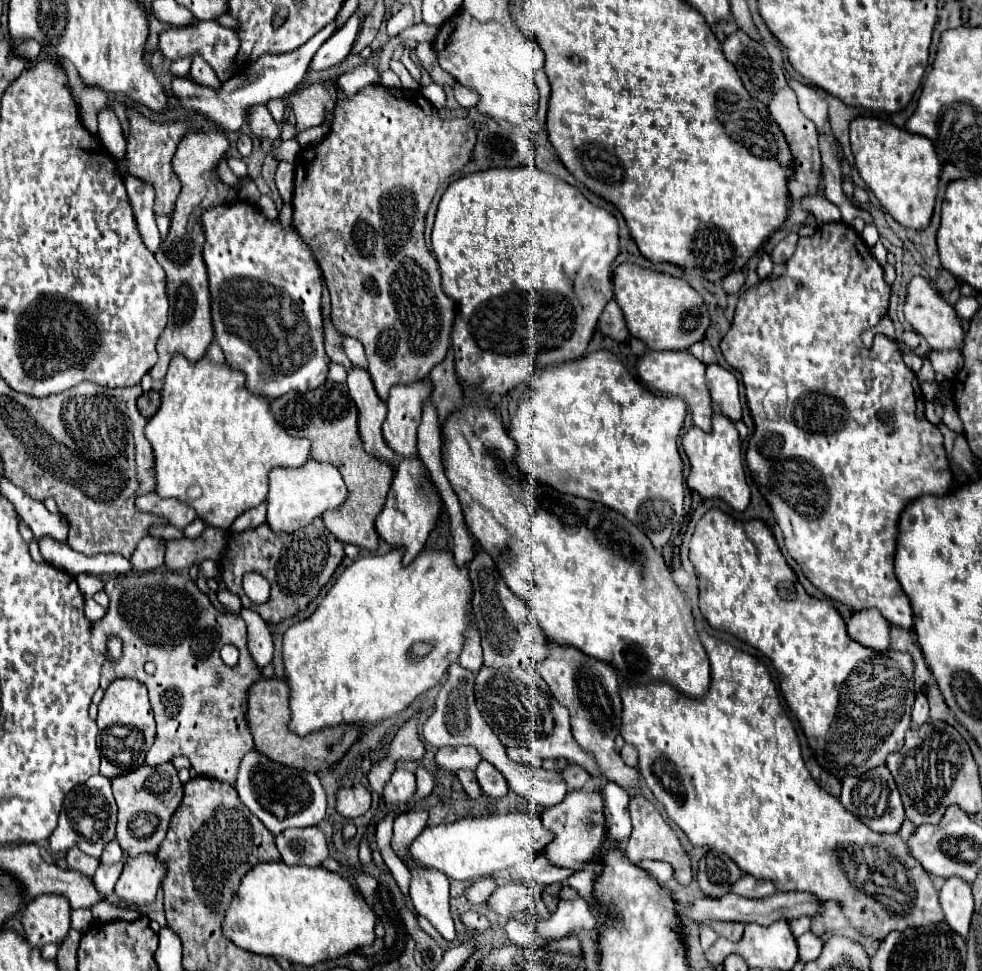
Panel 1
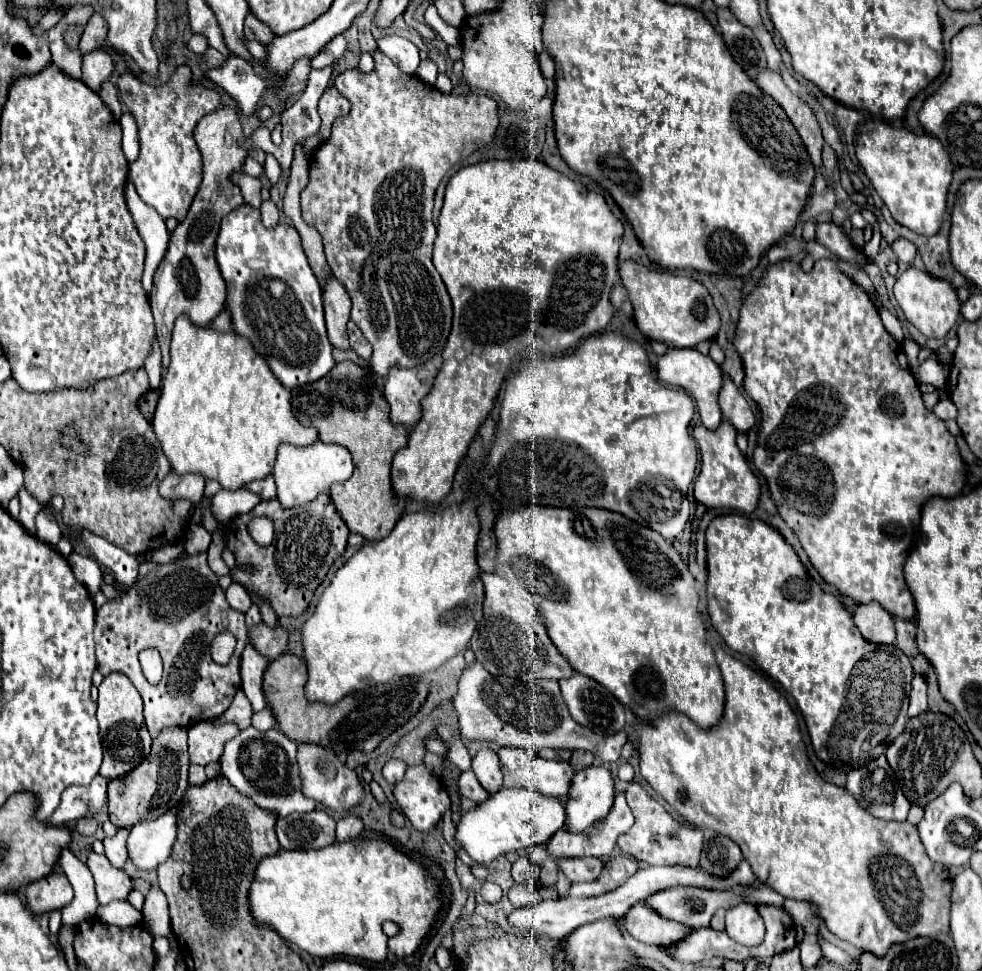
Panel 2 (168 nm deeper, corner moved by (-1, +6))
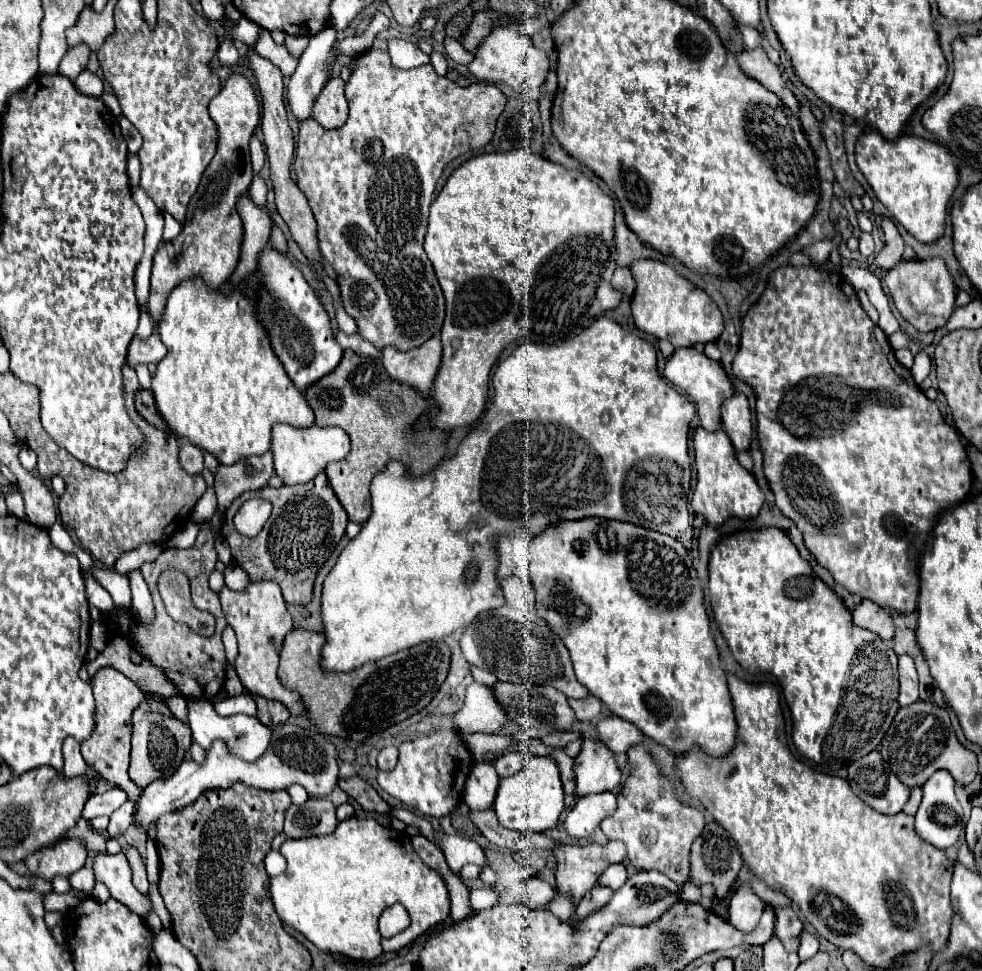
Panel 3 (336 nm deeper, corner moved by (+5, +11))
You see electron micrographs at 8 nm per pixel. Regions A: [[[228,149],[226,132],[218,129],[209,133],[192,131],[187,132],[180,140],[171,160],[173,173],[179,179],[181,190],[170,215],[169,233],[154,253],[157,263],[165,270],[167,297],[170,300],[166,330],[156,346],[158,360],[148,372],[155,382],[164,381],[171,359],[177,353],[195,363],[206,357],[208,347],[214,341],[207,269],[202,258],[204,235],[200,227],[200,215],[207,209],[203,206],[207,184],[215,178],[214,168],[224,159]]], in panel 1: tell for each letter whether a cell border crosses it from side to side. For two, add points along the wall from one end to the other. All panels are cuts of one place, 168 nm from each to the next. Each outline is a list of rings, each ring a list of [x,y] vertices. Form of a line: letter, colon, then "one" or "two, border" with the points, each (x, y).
A: one

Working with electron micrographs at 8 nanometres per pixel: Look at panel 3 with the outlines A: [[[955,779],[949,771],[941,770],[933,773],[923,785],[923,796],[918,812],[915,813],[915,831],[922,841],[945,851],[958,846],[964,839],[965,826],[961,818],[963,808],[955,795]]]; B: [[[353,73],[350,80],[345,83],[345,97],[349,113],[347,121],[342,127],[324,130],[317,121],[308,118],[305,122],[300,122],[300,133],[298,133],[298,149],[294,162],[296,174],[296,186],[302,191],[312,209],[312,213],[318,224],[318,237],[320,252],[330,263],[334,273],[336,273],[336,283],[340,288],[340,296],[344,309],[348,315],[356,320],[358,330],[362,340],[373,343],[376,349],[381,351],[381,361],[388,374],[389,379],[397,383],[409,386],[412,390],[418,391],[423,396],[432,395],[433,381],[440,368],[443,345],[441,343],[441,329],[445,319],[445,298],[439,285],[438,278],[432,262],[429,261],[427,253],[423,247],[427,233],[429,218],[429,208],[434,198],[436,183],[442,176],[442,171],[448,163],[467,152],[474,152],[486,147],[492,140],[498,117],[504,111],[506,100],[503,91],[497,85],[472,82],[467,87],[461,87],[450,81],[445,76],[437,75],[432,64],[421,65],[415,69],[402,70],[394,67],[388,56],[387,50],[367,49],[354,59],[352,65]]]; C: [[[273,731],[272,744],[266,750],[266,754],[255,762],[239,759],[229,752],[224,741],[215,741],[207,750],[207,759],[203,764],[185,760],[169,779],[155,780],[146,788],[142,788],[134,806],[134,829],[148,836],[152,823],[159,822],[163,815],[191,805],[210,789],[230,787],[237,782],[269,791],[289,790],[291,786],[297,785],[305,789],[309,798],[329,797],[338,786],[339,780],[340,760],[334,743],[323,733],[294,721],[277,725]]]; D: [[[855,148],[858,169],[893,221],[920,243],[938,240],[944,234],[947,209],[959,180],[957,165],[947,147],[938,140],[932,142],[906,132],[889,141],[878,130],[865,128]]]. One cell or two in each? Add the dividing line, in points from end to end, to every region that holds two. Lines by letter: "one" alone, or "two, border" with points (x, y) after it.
A: one
B: two, border (439, 336), (431, 336), (408, 350), (386, 346), (381, 352)
C: one
D: one

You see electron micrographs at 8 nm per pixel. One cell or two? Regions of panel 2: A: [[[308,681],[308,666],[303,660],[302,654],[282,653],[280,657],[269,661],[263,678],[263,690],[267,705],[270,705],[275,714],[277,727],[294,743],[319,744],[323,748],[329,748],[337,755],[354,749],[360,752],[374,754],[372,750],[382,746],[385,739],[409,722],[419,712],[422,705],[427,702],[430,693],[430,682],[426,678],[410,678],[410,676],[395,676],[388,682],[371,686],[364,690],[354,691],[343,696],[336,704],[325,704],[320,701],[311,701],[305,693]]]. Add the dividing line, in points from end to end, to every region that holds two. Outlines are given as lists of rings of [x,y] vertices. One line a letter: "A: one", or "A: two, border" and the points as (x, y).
A: one

